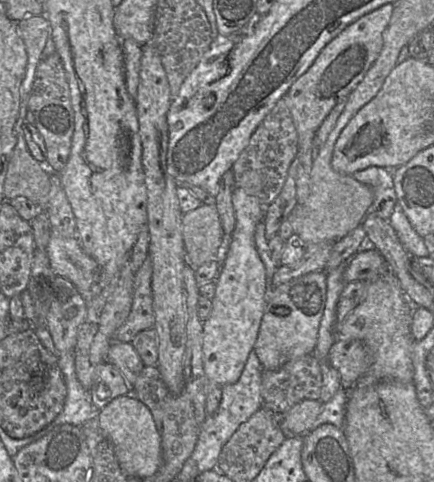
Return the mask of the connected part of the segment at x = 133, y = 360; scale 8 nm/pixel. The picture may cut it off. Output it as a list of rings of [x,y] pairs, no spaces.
[[[113,341],[107,361],[121,372],[131,388],[145,366],[132,344],[127,342]]]

